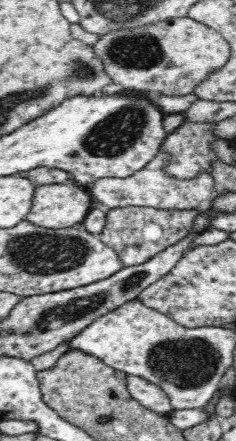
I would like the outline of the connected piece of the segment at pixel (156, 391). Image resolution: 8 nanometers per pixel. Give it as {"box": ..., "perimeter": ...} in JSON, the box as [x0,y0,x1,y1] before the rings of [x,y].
{"box":[127,376,173,415],"perimeter":[[[128,376],[127,386],[130,395],[145,408],[168,415],[173,410],[168,394],[159,385],[143,377]]]}

